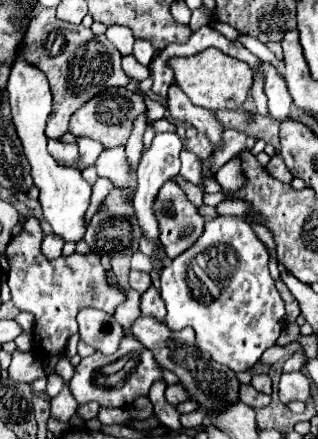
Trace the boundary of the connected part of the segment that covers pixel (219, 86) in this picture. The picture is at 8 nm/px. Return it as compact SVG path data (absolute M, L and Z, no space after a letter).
M208 48L190 58L172 58L170 66L174 70L176 84L184 90L184 94L192 100L192 104L216 110L236 110L242 108L250 94L252 86L252 68L236 58L226 56L216 48Z

